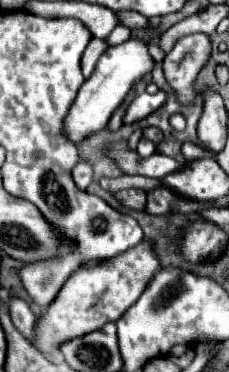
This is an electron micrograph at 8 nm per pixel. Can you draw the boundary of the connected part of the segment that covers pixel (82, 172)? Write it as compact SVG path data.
M77 163L73 169L71 169L71 177L75 181L75 185L79 185L79 189L87 189L87 185L91 183L91 165L89 163Z

